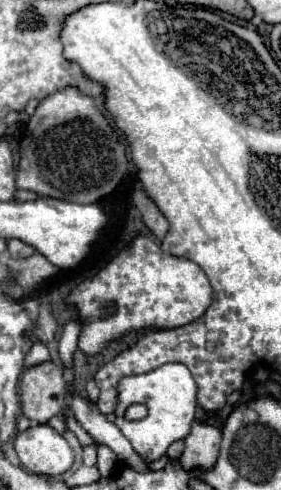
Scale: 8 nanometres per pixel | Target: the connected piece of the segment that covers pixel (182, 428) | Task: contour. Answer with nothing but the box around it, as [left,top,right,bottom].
[115,364,197,464]

